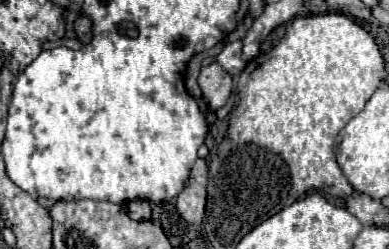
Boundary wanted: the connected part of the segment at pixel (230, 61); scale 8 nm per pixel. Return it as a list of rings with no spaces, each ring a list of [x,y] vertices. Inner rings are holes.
[[[233,41],[233,43],[227,43],[223,47],[223,51],[217,55],[217,63],[229,73],[229,75],[239,75],[245,67],[243,59],[241,59],[241,41]]]

